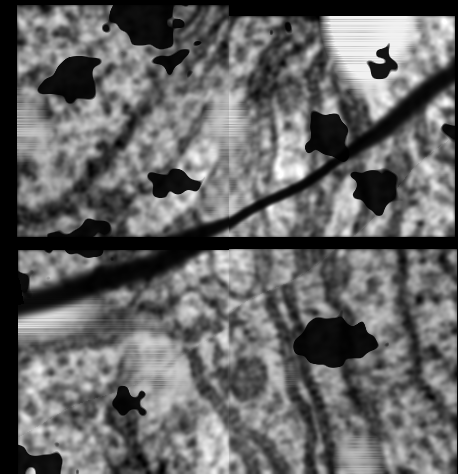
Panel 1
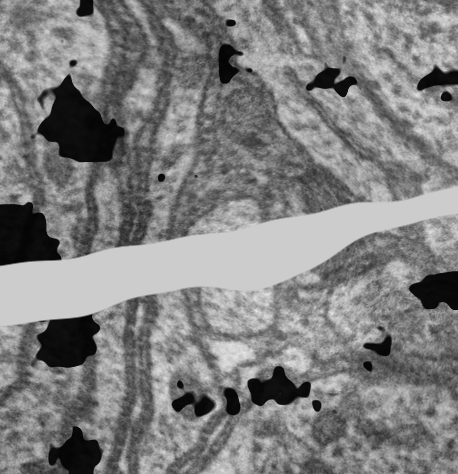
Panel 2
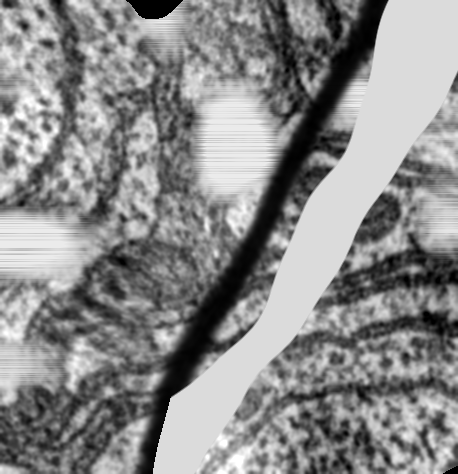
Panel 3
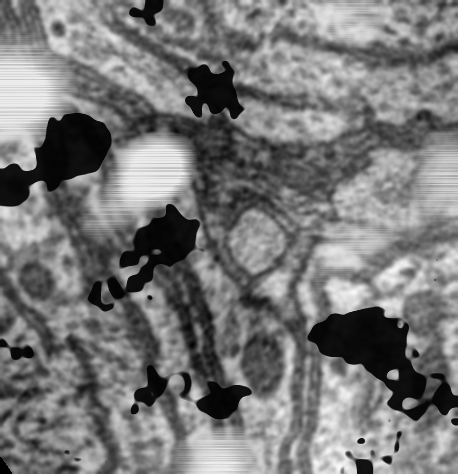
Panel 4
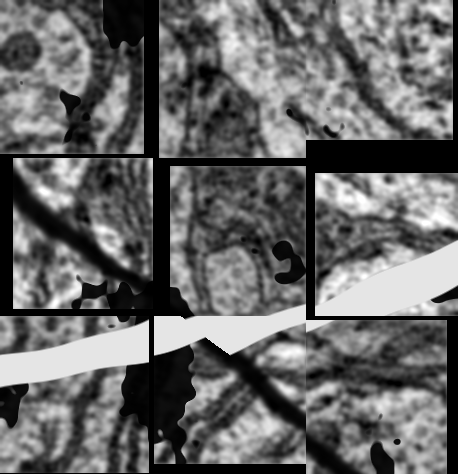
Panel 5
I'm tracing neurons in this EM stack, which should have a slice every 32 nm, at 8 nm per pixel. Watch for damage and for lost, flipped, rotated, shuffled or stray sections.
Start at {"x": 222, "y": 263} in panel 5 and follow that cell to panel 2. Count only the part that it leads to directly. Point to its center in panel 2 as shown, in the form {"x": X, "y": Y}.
{"x": 240, "y": 301}

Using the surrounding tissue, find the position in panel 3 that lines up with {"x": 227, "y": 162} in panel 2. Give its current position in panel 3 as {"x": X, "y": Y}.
{"x": 212, "y": 265}

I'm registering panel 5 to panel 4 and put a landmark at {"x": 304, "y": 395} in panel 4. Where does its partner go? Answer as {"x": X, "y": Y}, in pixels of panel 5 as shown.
{"x": 232, "y": 400}

